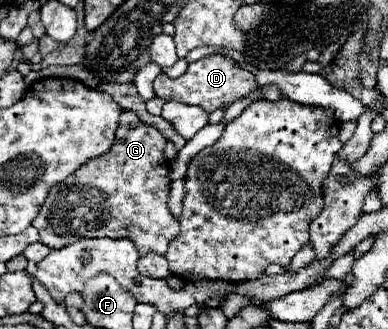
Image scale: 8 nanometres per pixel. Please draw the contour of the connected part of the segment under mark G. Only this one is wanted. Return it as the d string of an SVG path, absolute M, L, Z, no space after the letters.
M121 111L113 147L107 153L81 165L75 173L71 173L65 181L61 181L49 191L39 215L33 219L33 225L39 229L41 235L39 241L49 245L51 249L61 249L81 237L127 237L137 245L139 255L165 253L171 239L179 233L179 221L167 207L171 163L165 159L165 145L167 139L159 129L141 123L141 119L133 111Z

